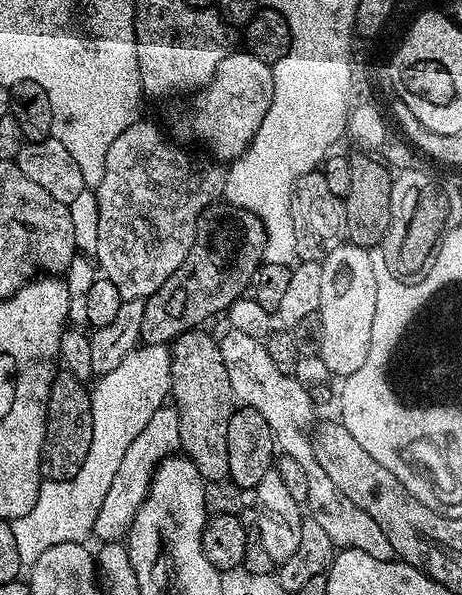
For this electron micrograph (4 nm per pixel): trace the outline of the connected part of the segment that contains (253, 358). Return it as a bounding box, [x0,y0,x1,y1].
[219,330,394,561]

